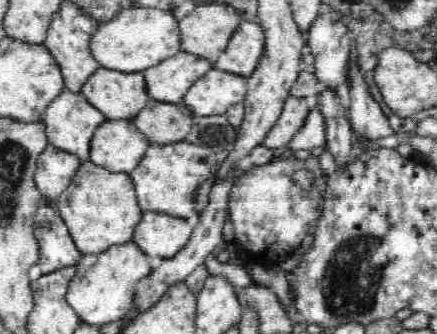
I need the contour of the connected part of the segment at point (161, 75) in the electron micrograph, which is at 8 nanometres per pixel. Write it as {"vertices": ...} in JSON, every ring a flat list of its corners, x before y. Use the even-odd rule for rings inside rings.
{"vertices":[[177,51,160,64,143,71,148,97,159,102,181,102,188,89,212,68,214,65,210,59,203,58,202,55,192,54,191,51]]}

